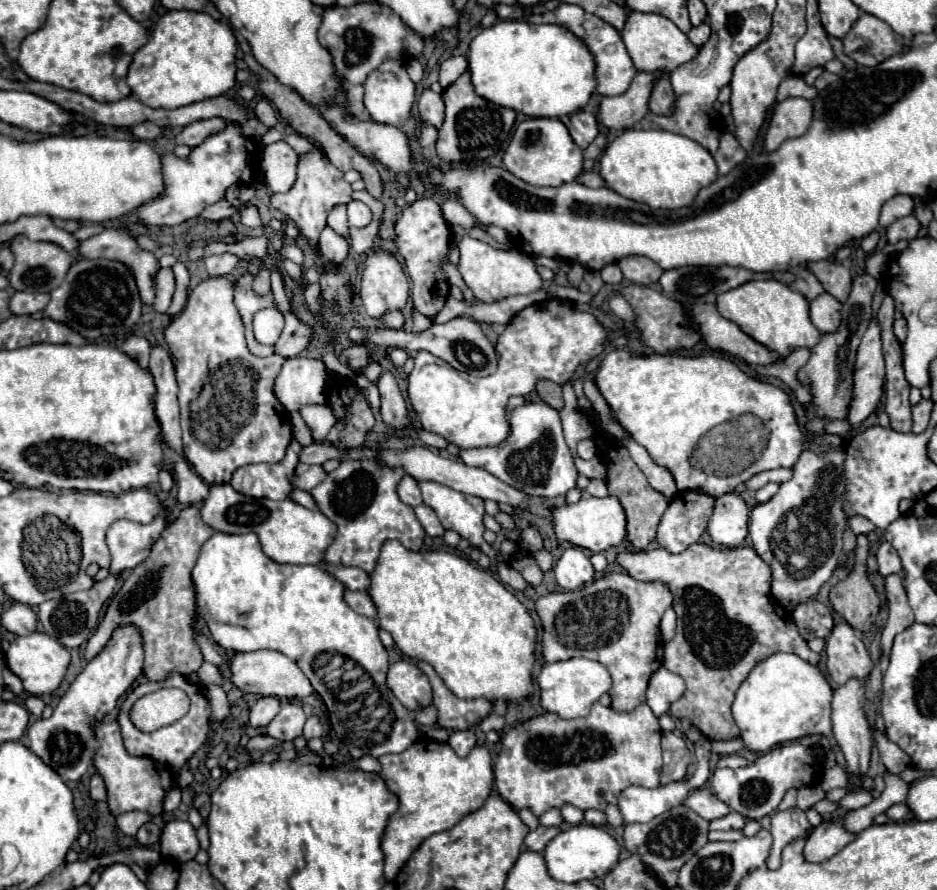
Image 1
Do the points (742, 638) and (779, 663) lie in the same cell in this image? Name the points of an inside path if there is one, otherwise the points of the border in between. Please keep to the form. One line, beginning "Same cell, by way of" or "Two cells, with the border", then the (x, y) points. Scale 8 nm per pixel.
Two cells, with the border (741, 685), (748, 677), (748, 674), (760, 662), (778, 652), (794, 653), (800, 656), (802, 660), (818, 665)

